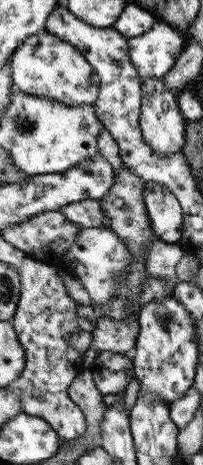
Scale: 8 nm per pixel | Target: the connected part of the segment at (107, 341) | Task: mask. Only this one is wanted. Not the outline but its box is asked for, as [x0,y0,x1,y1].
[91,316,139,354]

